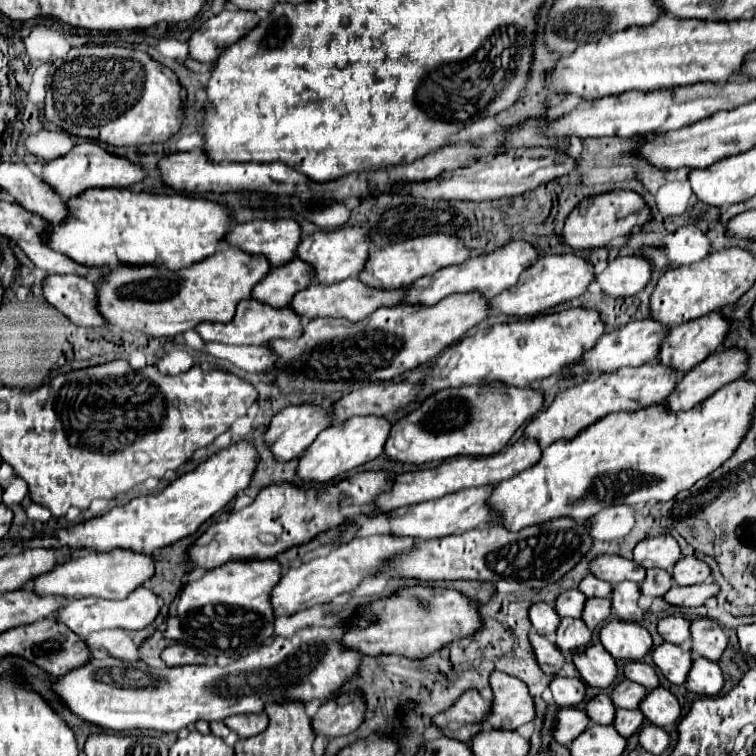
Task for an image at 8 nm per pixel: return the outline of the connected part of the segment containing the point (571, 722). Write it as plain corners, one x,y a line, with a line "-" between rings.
565,707
557,709
555,713
555,727
553,727
553,739
561,745
569,745
585,727
589,725
589,719
585,717
585,711

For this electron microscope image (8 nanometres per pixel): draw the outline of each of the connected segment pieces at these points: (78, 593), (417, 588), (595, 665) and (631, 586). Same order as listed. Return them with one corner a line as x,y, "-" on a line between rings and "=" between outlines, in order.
117,549
113,553
85,553
77,559
69,559
61,565
55,565
51,571
35,577
29,587
35,595
59,595
67,599
75,597
103,597
103,599
125,599
131,591
143,585
149,577
153,577
153,555
143,555
135,551
=
411,585
407,589
397,591
393,597
379,599
367,607
367,617
377,615
377,623
367,629
347,631
343,643
351,649
361,651
363,655
381,655
395,653
411,659
421,659
441,649
449,641
469,637
481,627
481,619
477,615
477,603
463,597
453,589
431,589
425,585
=
601,643
589,645
573,655
573,665
579,677
595,689
607,689
617,677
615,659
601,647
=
623,581
613,587
613,597
611,597
611,609
613,613
623,619
623,621
641,621
643,611
637,607
641,589
637,583

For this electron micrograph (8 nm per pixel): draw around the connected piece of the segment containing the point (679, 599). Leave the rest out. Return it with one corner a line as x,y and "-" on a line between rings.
699,583
693,587
675,585
673,589
667,591
667,595
663,595
663,599
675,607
699,607
703,605
705,599
715,597
717,593
719,593
719,587
715,583

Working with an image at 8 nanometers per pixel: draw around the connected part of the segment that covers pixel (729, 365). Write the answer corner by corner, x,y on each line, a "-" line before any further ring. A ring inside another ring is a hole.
725,349
725,351
717,351
717,353
711,353
705,361
701,361
699,365
695,365
691,371
687,371
679,385
673,389
673,393
663,401
667,411
671,413
677,413
677,411
685,411
685,409
691,409
695,407
697,403
705,401
707,397
711,397
717,389
721,389
723,385
739,379
747,369
747,355
745,351
737,351
737,349

